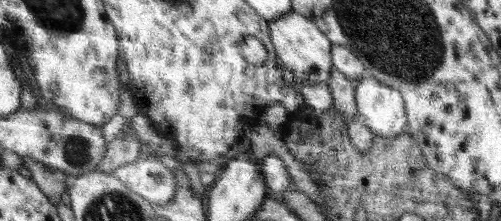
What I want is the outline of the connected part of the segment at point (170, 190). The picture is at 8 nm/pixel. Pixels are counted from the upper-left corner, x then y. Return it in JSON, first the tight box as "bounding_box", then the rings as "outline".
{"bounding_box":[111,158,176,204],"outline":[[[153,158],[130,162],[111,172],[129,190],[153,204],[169,204],[176,193],[176,180],[163,163]]]}

